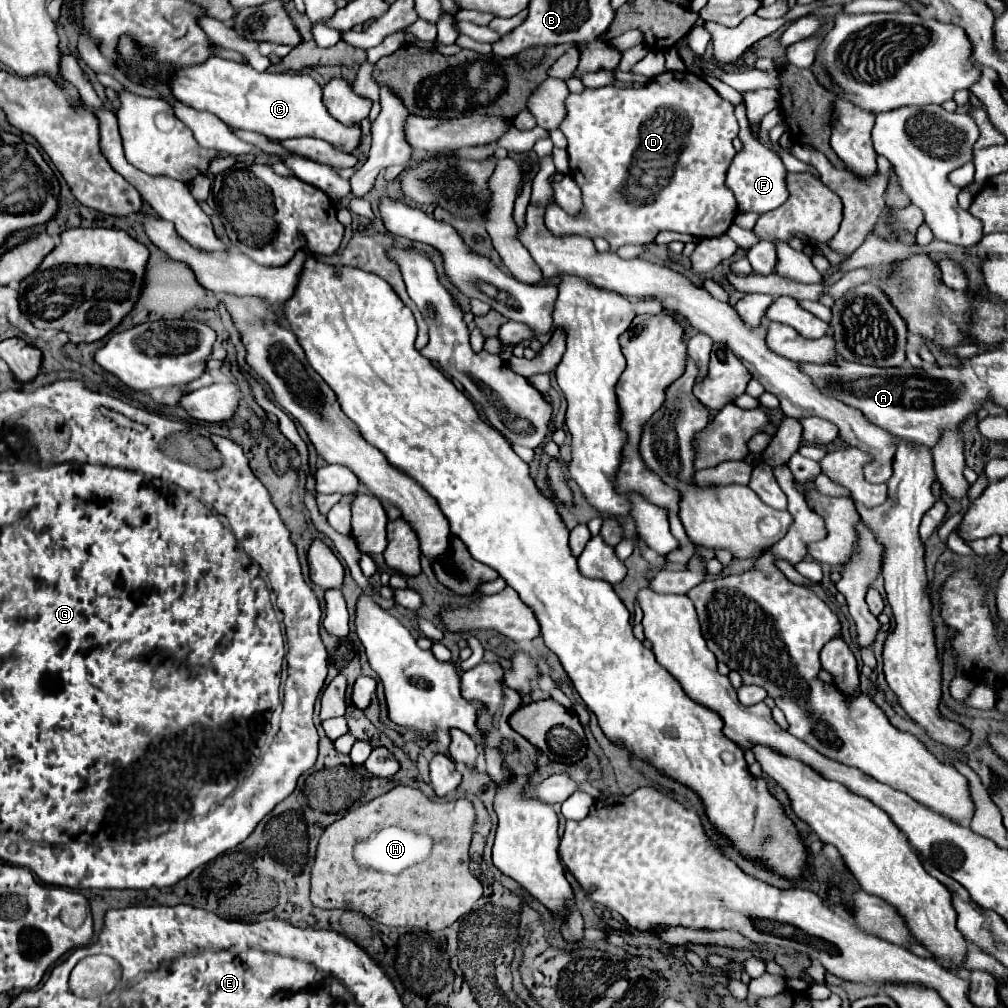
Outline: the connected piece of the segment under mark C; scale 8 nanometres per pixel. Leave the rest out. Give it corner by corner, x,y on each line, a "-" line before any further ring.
211,56
199,66
177,70
169,76
169,84
179,102
195,110
211,112
231,128
261,132
281,140
313,136
347,154
361,144
361,126
337,122
323,104
323,88
309,74
257,72
249,64

